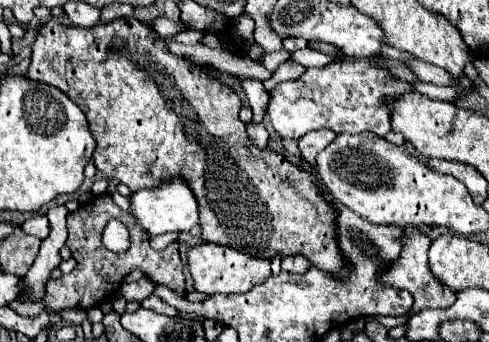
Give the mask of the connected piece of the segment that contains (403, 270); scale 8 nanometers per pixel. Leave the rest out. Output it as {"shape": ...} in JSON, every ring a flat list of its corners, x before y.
{"shape":[[403,227,405,237,401,237,401,257,381,273,381,283,393,285,397,289,407,289,413,295,413,307,411,311,421,311,421,309,447,309,455,303,455,291,443,289,441,283,431,275,429,263,427,263,427,251,431,245,431,239,421,233,417,227]]}

